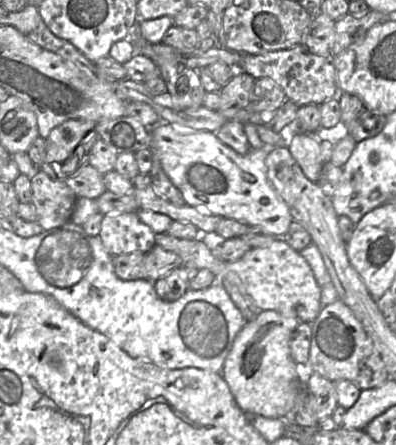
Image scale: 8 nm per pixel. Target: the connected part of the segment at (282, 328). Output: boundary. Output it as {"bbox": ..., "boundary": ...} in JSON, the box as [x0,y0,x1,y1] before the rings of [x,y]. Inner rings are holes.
{"bbox":[222,310,314,419],"boundary":[[[263,310],[236,335],[224,361],[222,377],[244,413],[272,419],[291,416],[301,384],[306,385],[307,373],[314,372],[308,363],[296,364],[291,356],[289,340],[299,322],[273,310]]]}

